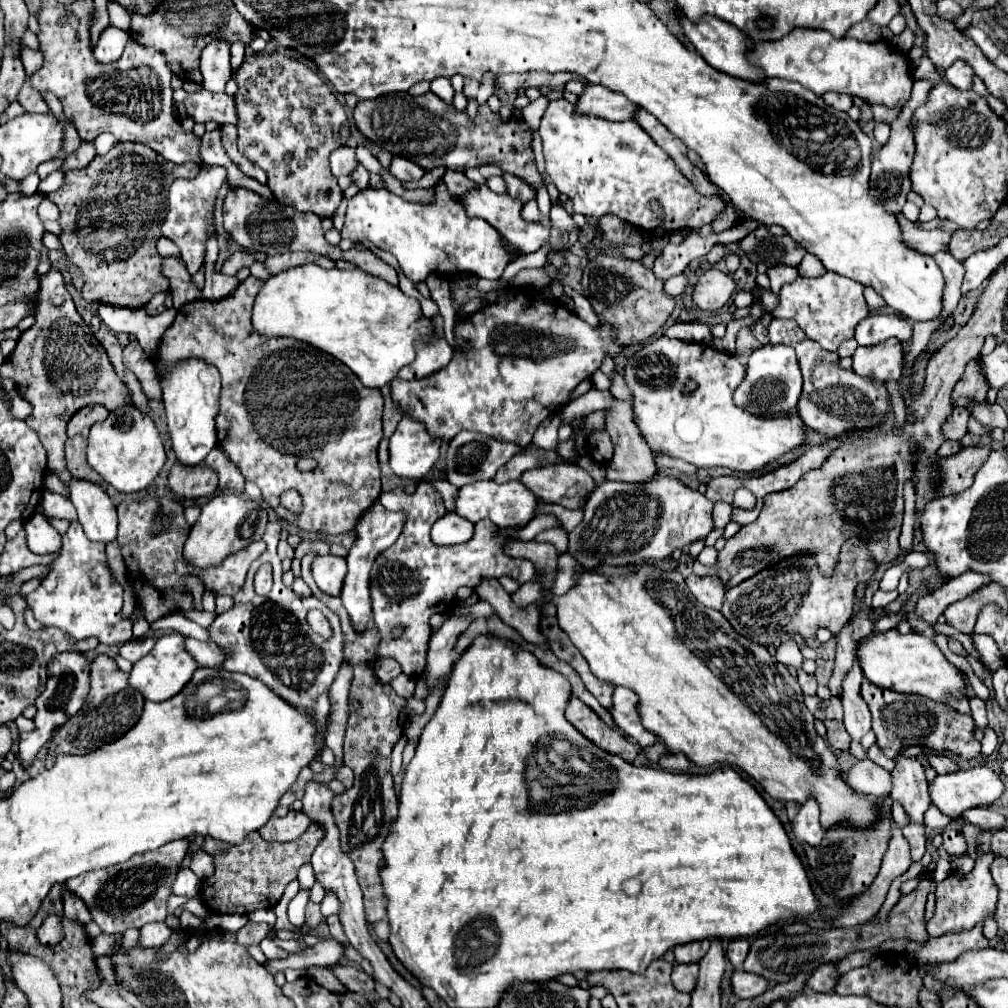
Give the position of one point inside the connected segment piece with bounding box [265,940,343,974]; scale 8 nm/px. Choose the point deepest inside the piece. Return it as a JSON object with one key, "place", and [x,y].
{"place":[326,954]}

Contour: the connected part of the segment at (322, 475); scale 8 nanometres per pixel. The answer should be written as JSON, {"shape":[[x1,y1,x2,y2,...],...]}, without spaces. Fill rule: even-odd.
{"shape":[[249,276,231,296,223,300,195,300,181,306,173,326,161,340,159,360,161,364,171,366,171,362,199,358,219,368,223,380,221,410,217,416,219,446,239,466,245,480,251,480,261,488,263,498,281,518,311,532,351,532,359,518,375,504,381,494,377,444,383,438,383,396,379,390,365,388,343,362,307,342,259,336,251,324,251,310,261,286,263,280],[299,458,315,458,319,466,311,472,301,472,297,468],[287,490,299,492,303,500,303,510,299,514,285,510,285,506,279,502,281,494]]}

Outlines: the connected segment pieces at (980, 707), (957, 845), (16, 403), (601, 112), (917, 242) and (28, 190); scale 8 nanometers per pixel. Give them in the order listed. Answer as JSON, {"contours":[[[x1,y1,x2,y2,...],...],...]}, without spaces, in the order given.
{"contours":[[[971,698,971,718,977,728,987,726,987,714,985,714,985,702,981,698]],[[945,828,943,830,943,848,949,856,961,856,965,854,965,838,959,830,955,828]],[[18,390,6,392,11,400,11,410,15,410,15,414,19,414,19,418,27,418,31,414,31,404,23,398]],[[587,84,587,88,583,90,583,94,579,96,577,104,575,104,575,114,589,114,589,116,597,116,597,118,605,118,605,120,629,120,635,114,635,106,633,102,629,102,627,98,623,98,621,94,615,94,613,90,607,90,603,86,595,86,595,84]],[[899,214,899,224,901,224,901,230,903,230,903,238,905,242,923,252,923,254,937,254,941,250,947,250,949,246,949,240,953,236,953,232,947,232,947,230,921,230,917,224,909,222,903,214]],[[29,174,27,178,23,178,19,182,19,194,33,196,33,194,37,194,37,186,39,186,39,176,37,174]]]}

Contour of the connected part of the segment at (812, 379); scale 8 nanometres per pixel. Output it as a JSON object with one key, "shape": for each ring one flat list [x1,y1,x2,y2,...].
{"shape":[[773,318,769,326,769,342,795,348,803,370,803,392,797,404,797,412,803,422,823,438,831,440,855,430,875,428,887,420,891,408,887,402,885,382,879,382,871,376,859,376,851,368,841,368,839,354,823,350,817,342,807,338,807,334,795,322]]}

